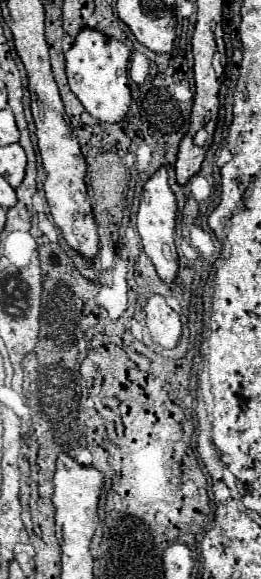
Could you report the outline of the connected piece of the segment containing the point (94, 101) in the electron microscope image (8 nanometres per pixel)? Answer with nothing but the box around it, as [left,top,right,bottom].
[65,27,131,123]

